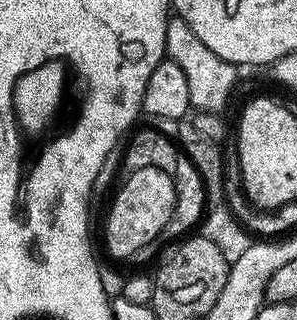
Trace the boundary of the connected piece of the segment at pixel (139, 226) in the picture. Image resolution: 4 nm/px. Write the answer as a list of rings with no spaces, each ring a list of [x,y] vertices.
[[[143,168],[128,172],[125,184],[117,191],[109,216],[105,219],[105,247],[117,259],[129,259],[161,235],[161,230],[175,219],[177,194],[173,176],[161,169]]]

